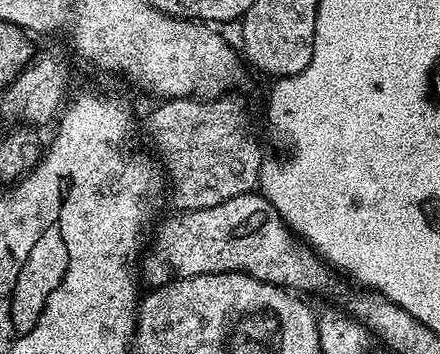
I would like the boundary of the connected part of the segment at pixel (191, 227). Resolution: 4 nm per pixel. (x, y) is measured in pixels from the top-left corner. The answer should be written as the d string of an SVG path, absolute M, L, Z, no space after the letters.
M259 191L243 192L238 194L238 198L230 198L213 208L193 212L181 211L176 215L180 216L168 216L157 226L156 233L153 236L151 233L150 243L143 249L138 272L143 283L145 280L148 286L169 284L172 280L194 278L198 274L244 272L267 284L276 284L279 288L297 290L302 294L328 292L332 288L333 269L328 266L320 268L321 257L297 237L296 233L285 224L278 210L274 210L272 203L265 196L261 196Z

